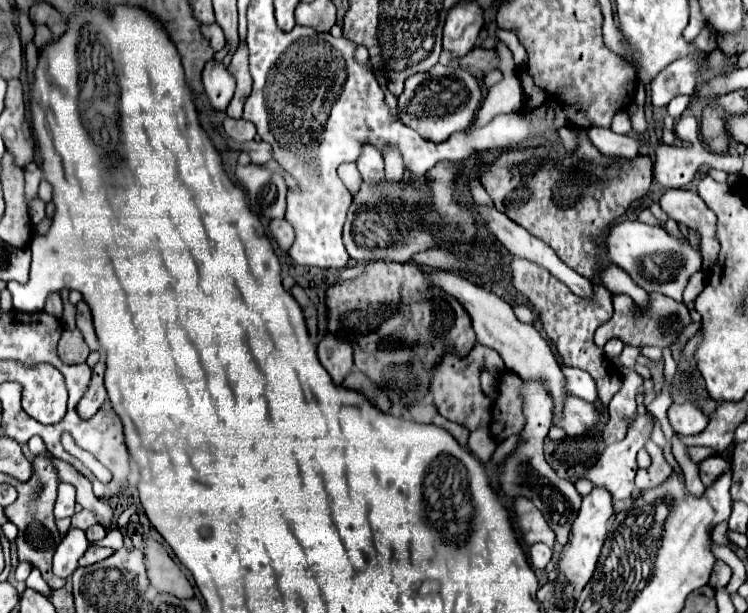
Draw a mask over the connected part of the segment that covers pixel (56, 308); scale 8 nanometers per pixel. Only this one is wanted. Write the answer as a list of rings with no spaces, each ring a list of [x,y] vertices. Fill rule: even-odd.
[[[51,294],[51,296],[47,298],[45,312],[47,312],[47,314],[51,314],[51,316],[61,318],[61,314],[63,314],[63,300],[61,300],[61,296],[59,296],[59,294]]]

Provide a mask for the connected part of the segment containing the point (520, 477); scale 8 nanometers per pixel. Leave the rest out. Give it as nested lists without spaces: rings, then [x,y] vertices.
[[[525,382],[523,400],[525,400],[527,424],[521,432],[521,440],[519,440],[517,450],[505,460],[505,468],[503,468],[499,484],[501,484],[503,494],[509,498],[525,496],[525,498],[533,500],[533,504],[543,512],[547,524],[553,528],[557,542],[561,546],[565,546],[569,542],[571,524],[579,514],[581,494],[577,492],[577,488],[569,480],[561,480],[543,458],[543,440],[545,440],[545,436],[551,428],[551,422],[553,422],[551,398],[547,398],[547,394],[543,394],[543,388],[537,382]]]

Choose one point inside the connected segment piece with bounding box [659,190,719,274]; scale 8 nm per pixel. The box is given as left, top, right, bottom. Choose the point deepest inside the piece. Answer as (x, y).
(686, 207)

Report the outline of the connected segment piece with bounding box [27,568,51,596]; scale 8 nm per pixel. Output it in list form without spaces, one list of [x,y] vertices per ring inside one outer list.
[[[38,568],[32,569],[31,574],[29,574],[29,578],[27,578],[27,586],[38,592],[41,592],[41,594],[45,594],[45,596],[47,596],[47,594],[51,592],[51,588],[47,586],[47,583],[42,578],[42,575]]]

